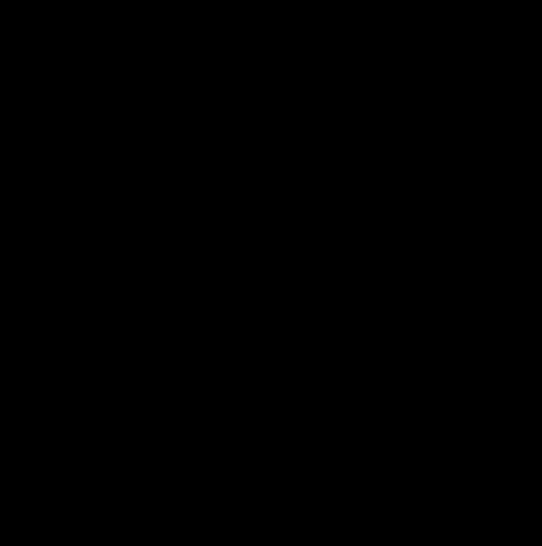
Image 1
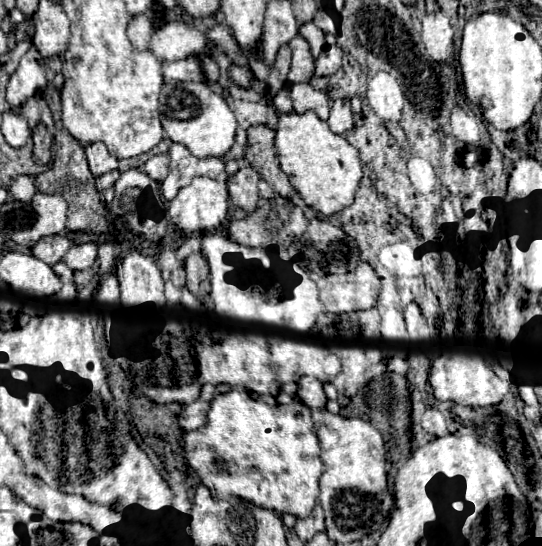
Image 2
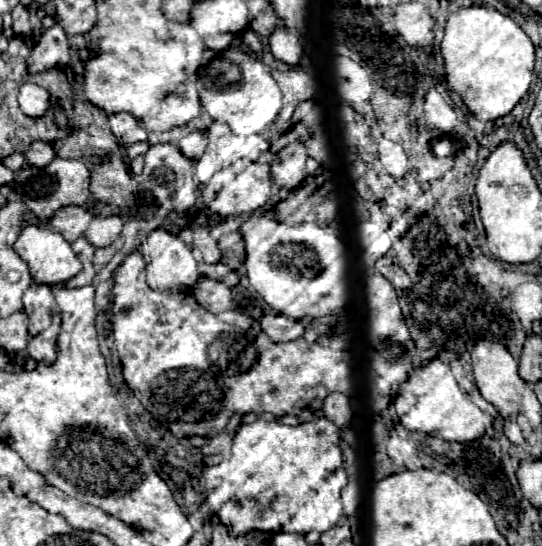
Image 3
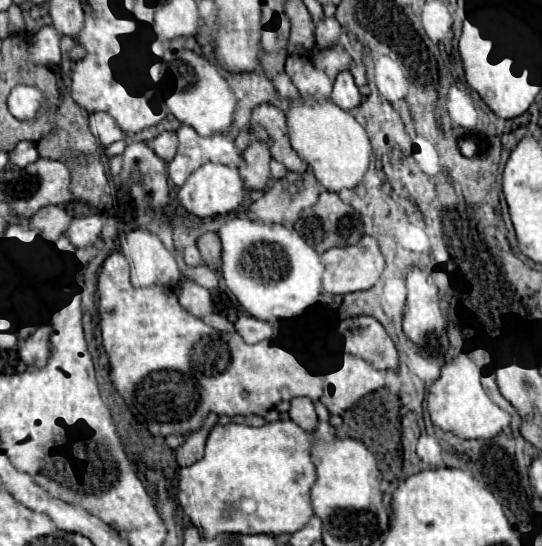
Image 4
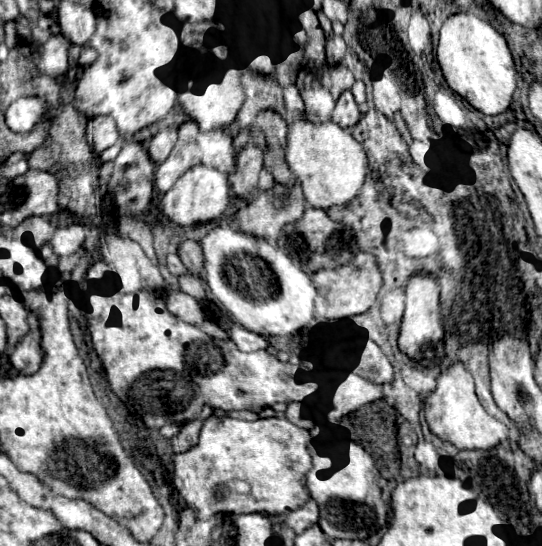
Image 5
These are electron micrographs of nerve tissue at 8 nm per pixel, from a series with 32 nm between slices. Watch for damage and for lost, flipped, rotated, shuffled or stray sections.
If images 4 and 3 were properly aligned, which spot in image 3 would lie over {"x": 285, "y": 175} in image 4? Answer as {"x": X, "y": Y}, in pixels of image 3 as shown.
{"x": 321, "y": 173}

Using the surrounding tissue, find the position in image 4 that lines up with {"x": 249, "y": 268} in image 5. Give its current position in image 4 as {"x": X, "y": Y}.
{"x": 264, "y": 253}

